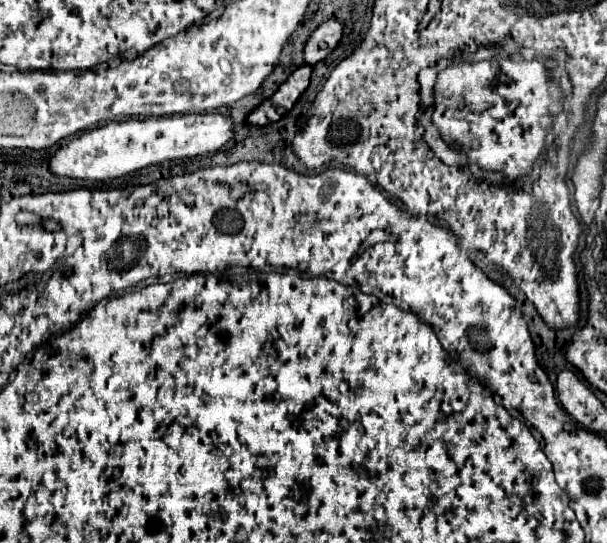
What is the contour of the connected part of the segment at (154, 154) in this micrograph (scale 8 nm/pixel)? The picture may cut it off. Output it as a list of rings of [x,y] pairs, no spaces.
[[[218,113],[174,115],[162,119],[156,117],[130,119],[120,123],[112,121],[108,125],[86,131],[80,137],[72,139],[66,147],[60,147],[50,159],[50,169],[62,177],[106,181],[110,177],[120,177],[168,159],[218,151],[230,137],[232,137],[232,123],[228,117]]]

